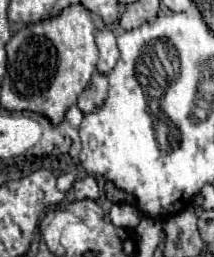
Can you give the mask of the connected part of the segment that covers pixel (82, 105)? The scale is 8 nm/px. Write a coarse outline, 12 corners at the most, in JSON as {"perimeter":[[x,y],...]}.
{"perimeter":[[95,71],[77,105],[83,113],[101,107],[107,75]]}

